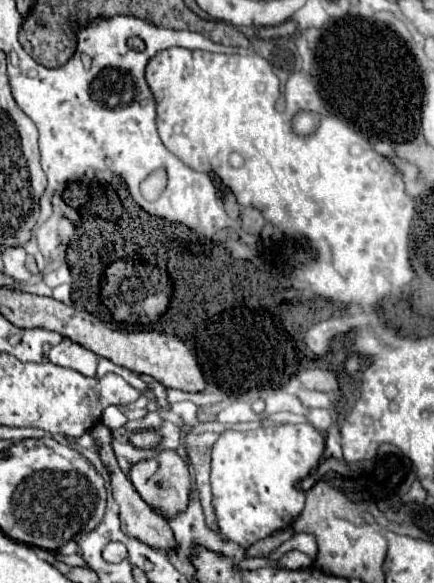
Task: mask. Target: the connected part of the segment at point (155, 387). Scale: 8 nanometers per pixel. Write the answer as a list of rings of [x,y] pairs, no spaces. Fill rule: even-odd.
[[[140,375],[150,387],[152,387],[152,391],[154,391],[154,395],[156,395],[156,399],[158,399],[158,403],[160,403],[160,407],[162,409],[168,409],[168,401],[166,401],[166,387],[164,385],[160,385],[156,379],[152,379],[152,377],[146,377],[146,375]]]

